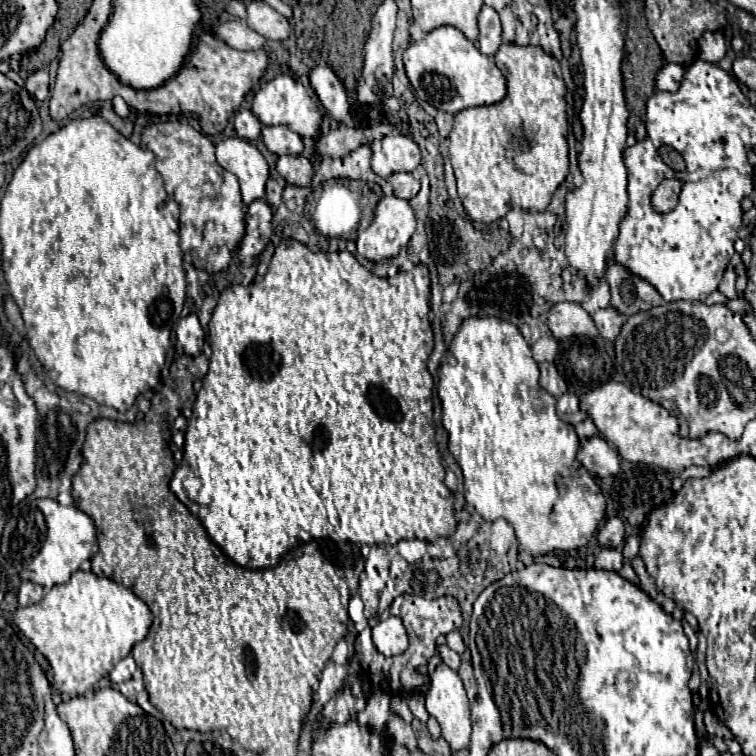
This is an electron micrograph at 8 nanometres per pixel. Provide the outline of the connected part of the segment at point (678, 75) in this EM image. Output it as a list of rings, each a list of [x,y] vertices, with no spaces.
[[[665,64],[663,70],[657,74],[657,90],[665,92],[677,92],[681,80],[683,80],[685,68],[681,64]]]

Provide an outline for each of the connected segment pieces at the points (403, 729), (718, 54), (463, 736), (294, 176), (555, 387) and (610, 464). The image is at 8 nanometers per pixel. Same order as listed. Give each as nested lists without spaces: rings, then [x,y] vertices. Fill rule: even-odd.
[[[393,716],[389,722],[387,722],[387,732],[391,734],[391,738],[395,740],[395,744],[401,744],[405,746],[409,752],[413,752],[417,748],[417,738],[415,738],[415,732],[409,724],[405,724],[399,716]]]
[[[703,32],[703,36],[699,38],[699,58],[705,62],[719,62],[725,56],[725,40],[721,32]]]
[[[441,664],[435,668],[435,672],[431,674],[431,686],[427,692],[427,712],[431,716],[437,718],[437,722],[443,728],[443,738],[449,742],[451,752],[459,752],[465,750],[469,746],[469,738],[471,738],[471,712],[469,712],[469,700],[463,688],[463,682],[459,678],[457,672],[453,672],[447,664]]]
[[[279,156],[277,172],[287,180],[287,184],[309,186],[313,178],[313,166],[303,156]]]
[[[541,362],[539,370],[541,370],[539,384],[541,384],[543,390],[547,390],[549,394],[553,394],[555,398],[559,398],[559,396],[563,396],[567,392],[565,380],[557,374],[557,368],[551,362]]]
[[[601,436],[589,438],[587,444],[581,446],[577,458],[593,476],[605,478],[619,472],[619,454]]]

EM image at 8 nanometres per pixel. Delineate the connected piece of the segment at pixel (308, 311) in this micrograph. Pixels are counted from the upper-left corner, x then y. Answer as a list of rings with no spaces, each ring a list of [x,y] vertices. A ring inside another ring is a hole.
[[[291,238],[277,246],[265,278],[259,277],[247,286],[229,286],[221,292],[209,322],[213,356],[207,376],[203,378],[203,388],[197,394],[193,416],[189,418],[183,460],[171,478],[170,489],[189,512],[203,522],[213,542],[219,544],[235,564],[243,568],[273,568],[291,548],[317,538],[335,538],[336,543],[349,540],[347,543],[393,546],[399,540],[417,538],[433,542],[441,536],[453,536],[457,528],[453,494],[443,484],[445,468],[437,450],[433,424],[433,378],[427,370],[427,360],[433,350],[433,330],[427,318],[430,292],[430,274],[423,264],[415,265],[410,271],[400,271],[393,279],[380,278],[363,268],[351,252],[315,254],[305,244]]]

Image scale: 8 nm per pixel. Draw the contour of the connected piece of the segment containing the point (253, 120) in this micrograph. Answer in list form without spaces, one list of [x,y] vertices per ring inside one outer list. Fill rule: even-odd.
[[[243,108],[237,116],[235,116],[235,132],[239,138],[245,138],[245,140],[255,140],[259,134],[261,134],[261,122],[257,120],[257,116]]]

